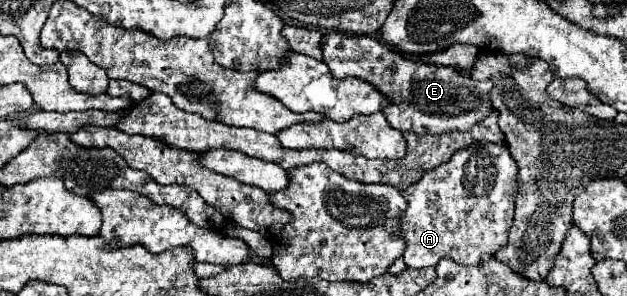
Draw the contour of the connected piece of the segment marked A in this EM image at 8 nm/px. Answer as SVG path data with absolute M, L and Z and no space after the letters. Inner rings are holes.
M475 142L463 150L457 150L451 156L451 162L425 172L417 184L405 188L401 194L407 200L407 208L399 218L399 228L405 238L403 258L409 268L435 268L441 258L451 258L453 262L465 266L477 266L481 264L483 254L495 254L507 242L515 212L517 164L509 154L507 142Z

